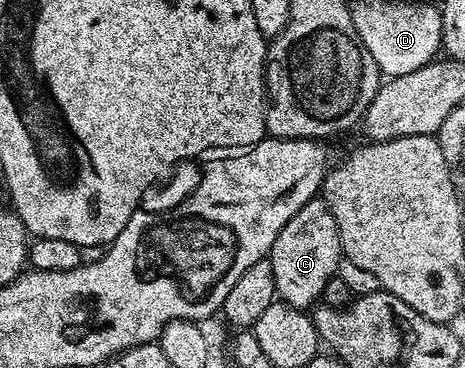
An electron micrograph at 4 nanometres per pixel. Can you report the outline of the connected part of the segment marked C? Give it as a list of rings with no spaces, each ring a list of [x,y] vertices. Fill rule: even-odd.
[[[323,199],[306,203],[306,207],[282,227],[278,239],[272,244],[270,260],[279,300],[295,309],[308,311],[323,298],[326,283],[337,276],[342,260],[338,223]]]

